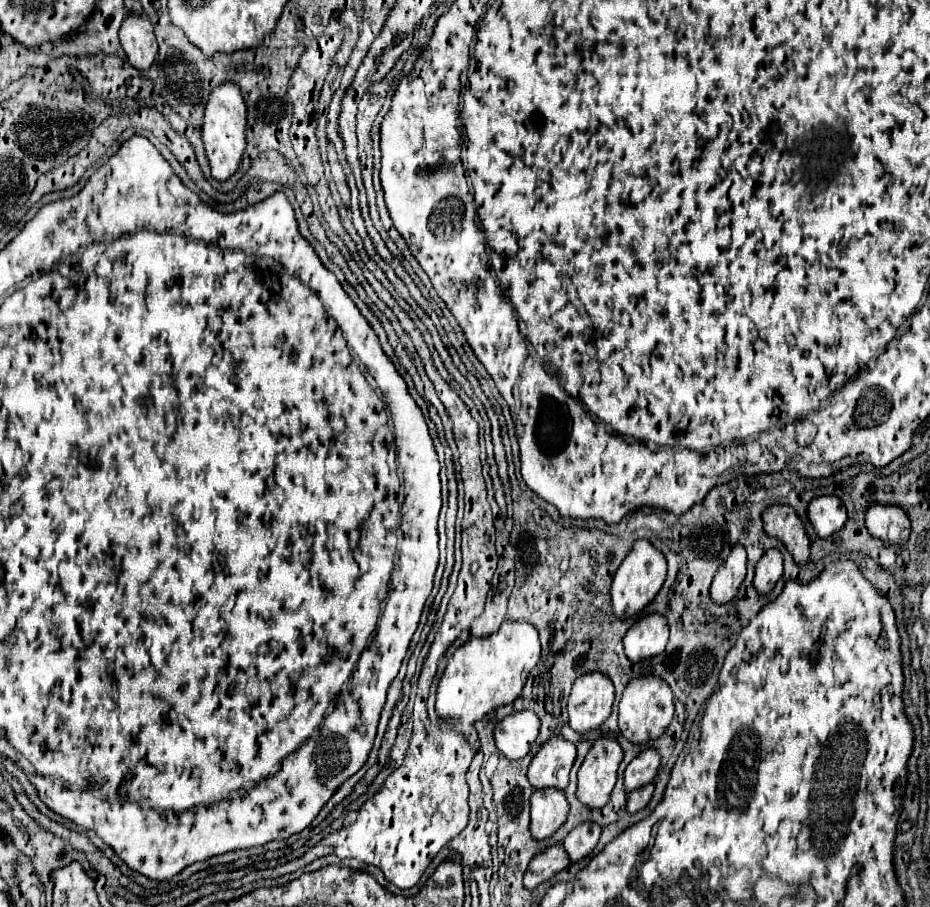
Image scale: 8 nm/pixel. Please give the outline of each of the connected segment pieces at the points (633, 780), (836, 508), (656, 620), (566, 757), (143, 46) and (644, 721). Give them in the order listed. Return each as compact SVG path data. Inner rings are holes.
M647 749L645 753L637 755L625 769L625 789L627 793L645 787L651 783L659 773L659 755L655 749Z
M823 495L809 503L809 521L819 539L827 539L839 533L847 523L843 501L837 495Z
M647 615L639 619L623 637L625 655L631 663L639 663L651 657L657 657L665 651L669 637L667 619L661 615Z
M549 739L533 757L527 779L533 789L567 789L575 763L575 745L567 739Z
M129 15L119 29L119 39L127 55L127 63L139 71L149 69L157 55L157 41L149 19L141 15Z
M647 675L641 679L633 679L629 687L623 693L623 699L619 703L619 731L621 735L639 745L639 743L649 743L659 739L671 725L673 721L673 693L671 687L665 685L665 681Z

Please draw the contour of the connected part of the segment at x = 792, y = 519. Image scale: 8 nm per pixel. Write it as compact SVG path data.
M775 505L763 511L763 527L769 537L779 539L787 551L793 555L795 563L807 565L811 557L809 537L803 529L803 523L793 507Z

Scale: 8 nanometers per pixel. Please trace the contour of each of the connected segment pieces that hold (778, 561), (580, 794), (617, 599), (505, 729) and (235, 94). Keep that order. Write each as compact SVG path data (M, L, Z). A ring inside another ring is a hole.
M769 549L755 569L755 589L759 595L769 595L783 575L783 559L777 549Z
M599 737L589 749L579 767L577 799L589 809L601 809L615 787L617 769L623 761L623 751L613 739Z
M639 539L633 545L633 549L629 551L629 555L623 559L623 563L619 565L619 569L613 577L613 585L611 585L613 615L617 619L627 619L627 617L639 615L659 593L661 585L665 583L665 577L667 577L667 563L665 563L665 557L661 555L661 551L657 551L649 541Z
M519 711L495 725L495 743L509 759L523 759L539 735L539 719L533 711Z
M221 83L213 93L209 95L207 107L205 107L205 117L201 125L203 133L203 143L211 167L211 175L217 181L227 181L239 167L243 149L245 149L245 125L247 125L247 111L245 111L245 101L241 95L241 89L235 83Z

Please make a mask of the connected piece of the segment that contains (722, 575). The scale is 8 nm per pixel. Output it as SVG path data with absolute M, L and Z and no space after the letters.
M733 547L729 559L717 569L717 575L711 583L711 601L713 603L725 605L737 595L737 591L745 579L745 571L747 571L745 563L747 563L745 549Z

